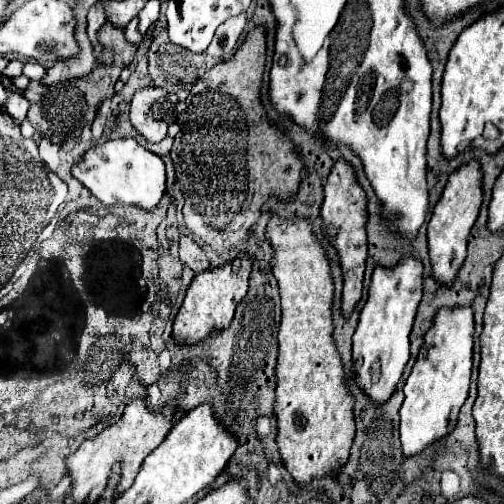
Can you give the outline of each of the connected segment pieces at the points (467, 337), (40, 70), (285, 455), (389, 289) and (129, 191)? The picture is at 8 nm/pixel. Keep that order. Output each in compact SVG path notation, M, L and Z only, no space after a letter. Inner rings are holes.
M469 307L453 309L453 311L439 309L437 317L433 319L431 329L425 335L425 341L421 345L421 351L413 365L413 371L403 387L405 401L399 409L399 415L401 415L401 453L405 459L421 455L429 445L433 445L435 441L439 441L455 431L459 409L465 403L467 391L469 391L471 359L473 359L473 311Z
M29 61L29 63L25 63L25 67L23 67L23 75L27 75L29 79L35 79L35 81L43 81L45 73L47 73L47 67L43 67L43 65L37 63L37 61Z
M269 219L267 239L275 249L271 261L281 289L281 329L275 367L275 405L277 449L285 469L297 485L311 485L315 479L337 479L349 459L355 437L353 397L345 387L345 373L337 355L331 331L333 281L327 253L319 245L307 219Z
M405 255L395 269L377 267L373 271L369 299L361 311L359 325L353 335L353 373L357 387L377 407L391 399L409 361L409 333L421 301L421 283L423 265L411 255Z
M113 139L91 149L83 161L73 167L73 177L79 179L103 205L133 205L151 211L165 195L165 163L155 153L143 149L135 139Z

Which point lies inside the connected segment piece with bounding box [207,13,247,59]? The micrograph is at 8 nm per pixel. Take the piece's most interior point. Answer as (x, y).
(225, 39)

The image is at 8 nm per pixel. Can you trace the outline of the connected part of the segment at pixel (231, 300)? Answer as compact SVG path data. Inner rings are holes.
M241 257L225 267L219 267L213 271L203 271L201 275L197 275L193 279L193 283L189 285L185 301L175 317L173 341L181 347L187 347L187 345L197 345L197 343L213 337L213 333L225 331L233 321L237 305L241 303L241 299L247 293L249 273L251 273L251 261L247 257Z

